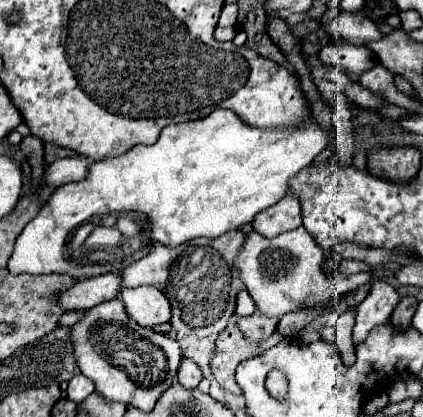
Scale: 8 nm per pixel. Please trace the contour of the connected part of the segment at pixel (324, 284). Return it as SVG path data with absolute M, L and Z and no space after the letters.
M304 227L282 233L274 239L266 239L252 231L244 243L244 249L236 257L240 277L254 299L256 307L268 317L282 317L290 311L298 311L312 305L332 307L340 305L344 295L364 283L370 283L372 275L362 271L348 277L330 277L322 273L322 249L314 243Z

